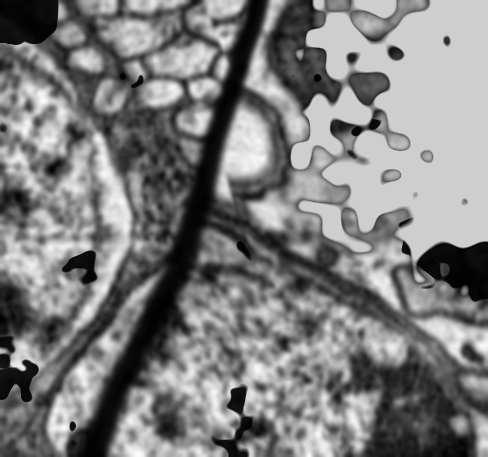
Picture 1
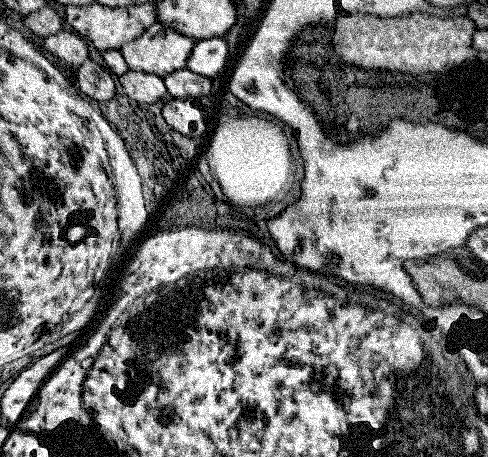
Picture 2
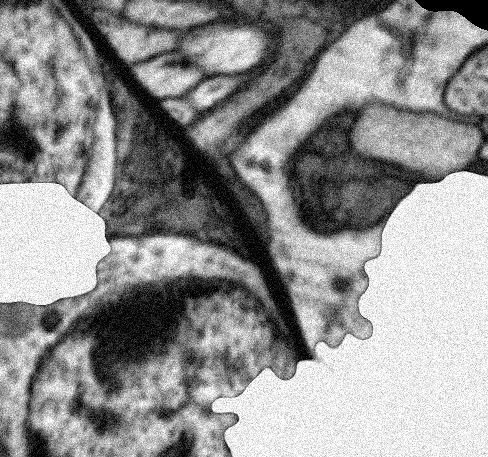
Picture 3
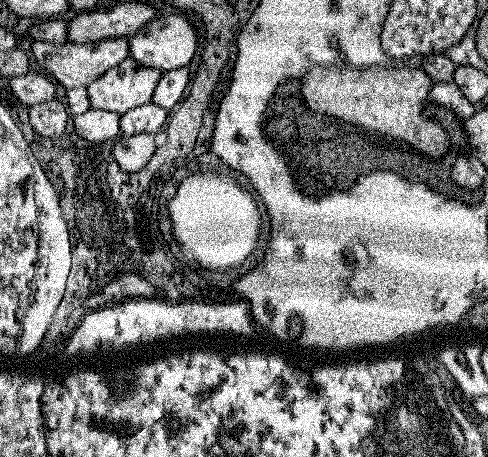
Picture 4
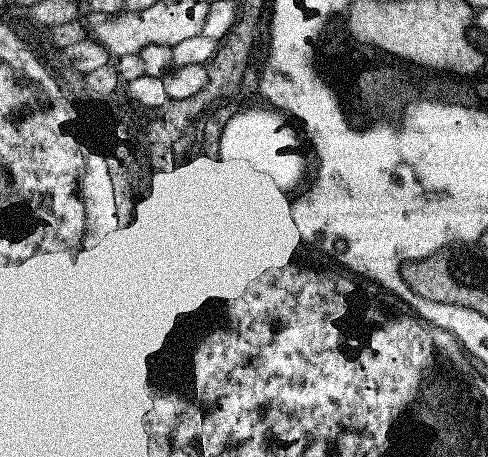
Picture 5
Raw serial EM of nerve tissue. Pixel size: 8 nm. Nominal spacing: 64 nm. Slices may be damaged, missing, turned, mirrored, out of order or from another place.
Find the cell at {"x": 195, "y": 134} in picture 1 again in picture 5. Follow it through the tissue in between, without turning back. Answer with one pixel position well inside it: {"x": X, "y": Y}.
{"x": 182, "y": 83}

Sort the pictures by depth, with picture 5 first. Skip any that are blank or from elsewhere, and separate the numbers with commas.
5, 4, 3, 2, 1

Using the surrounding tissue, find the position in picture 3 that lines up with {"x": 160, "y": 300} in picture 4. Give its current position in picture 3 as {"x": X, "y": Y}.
{"x": 189, "y": 238}

